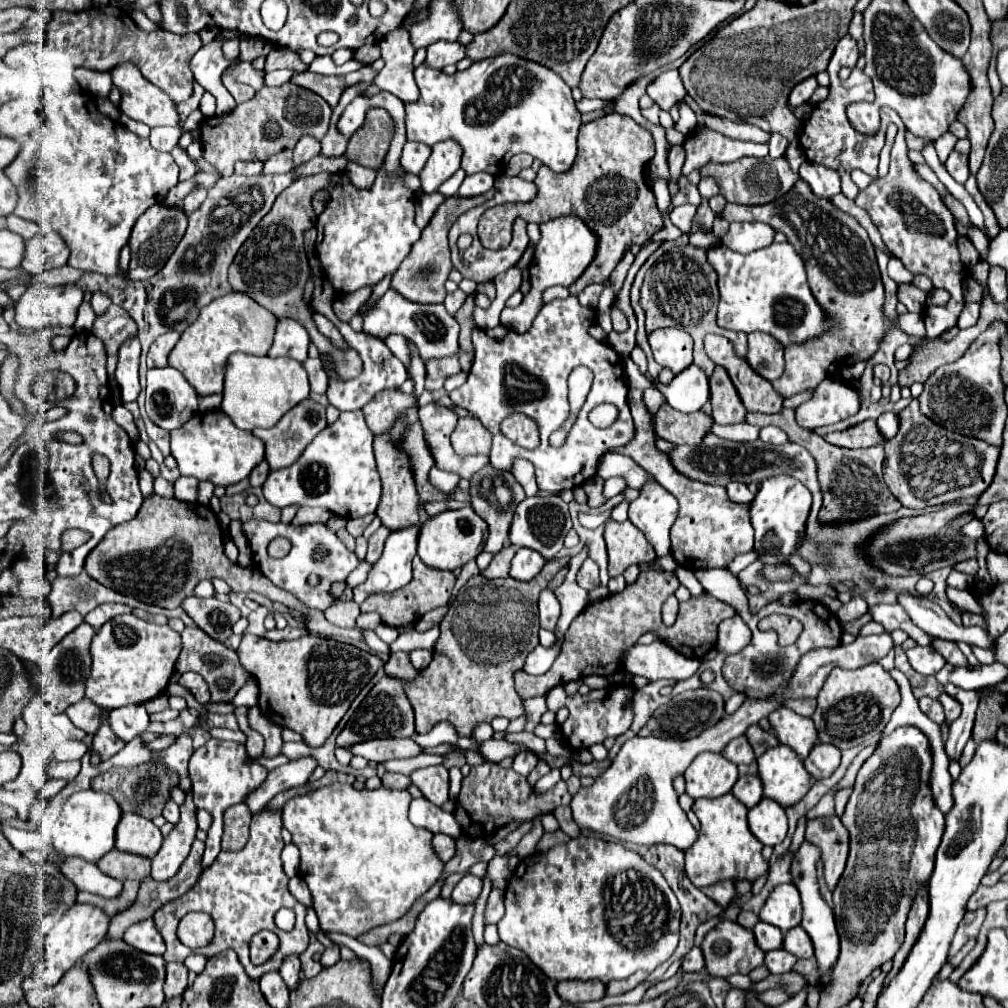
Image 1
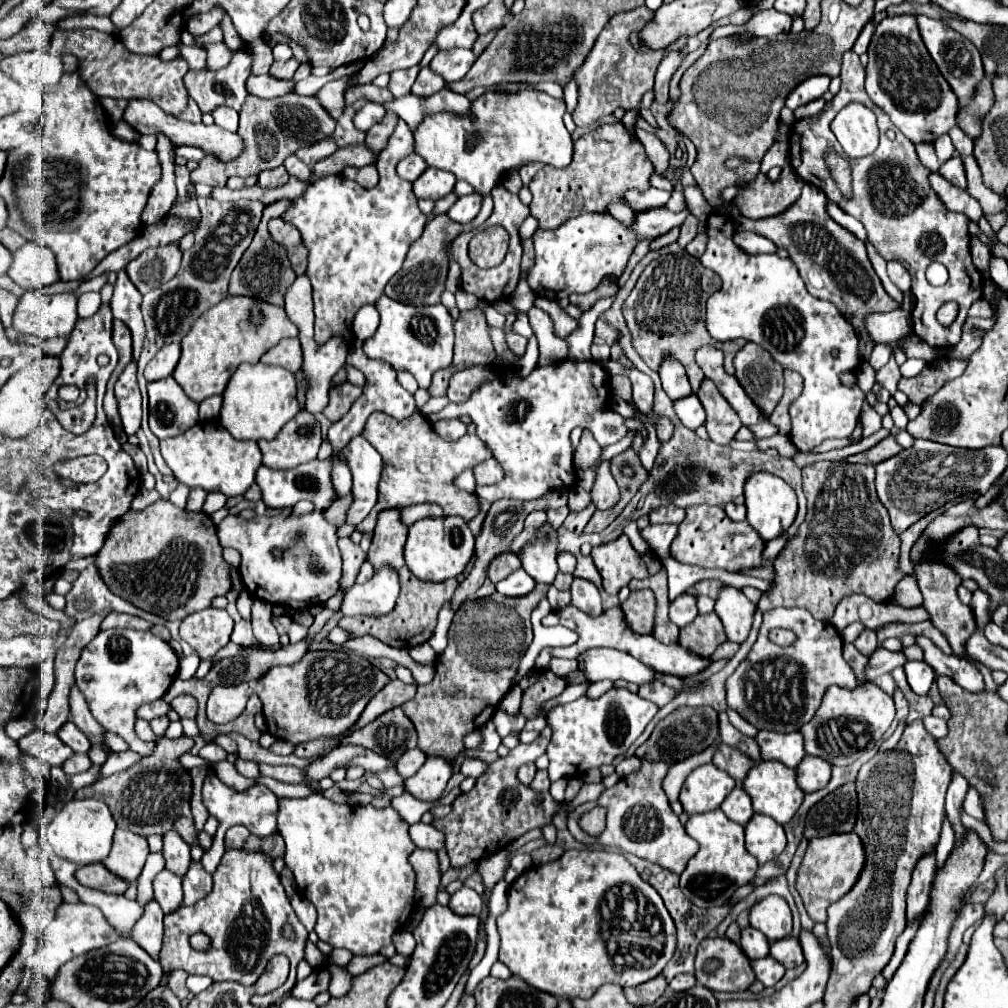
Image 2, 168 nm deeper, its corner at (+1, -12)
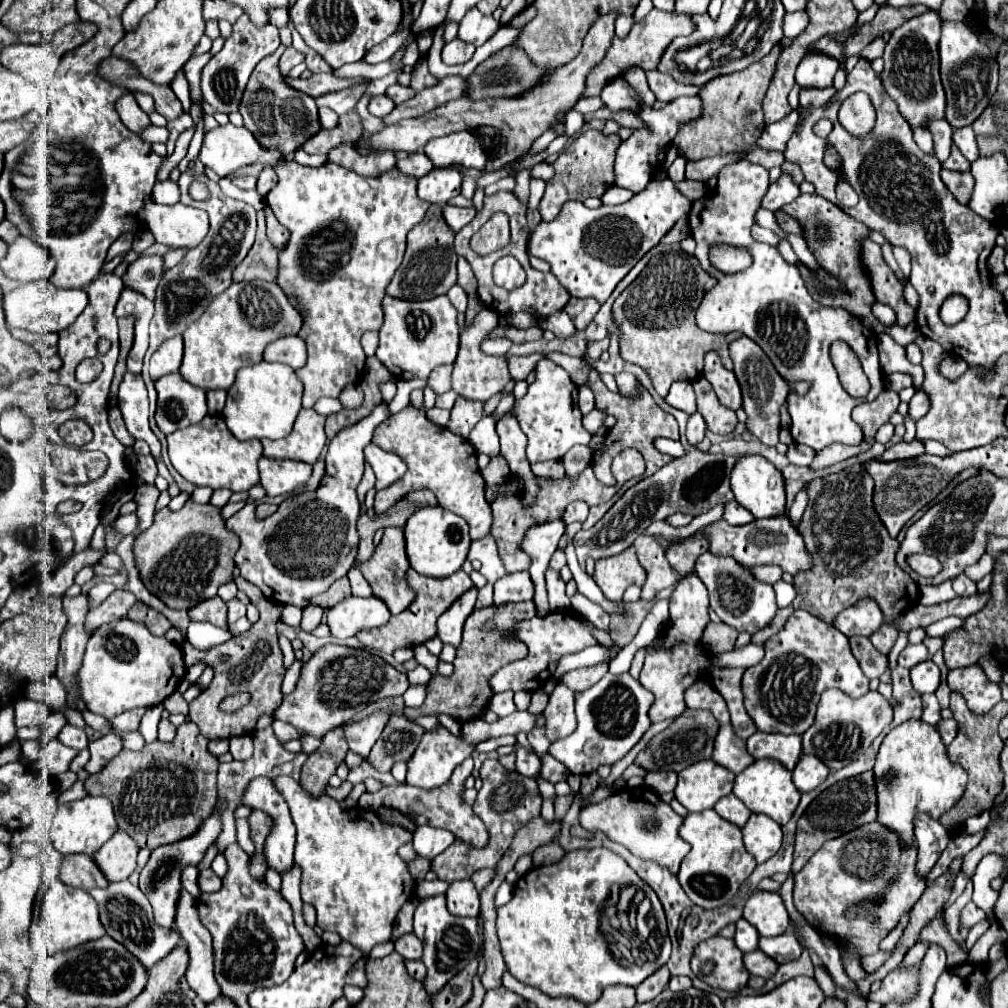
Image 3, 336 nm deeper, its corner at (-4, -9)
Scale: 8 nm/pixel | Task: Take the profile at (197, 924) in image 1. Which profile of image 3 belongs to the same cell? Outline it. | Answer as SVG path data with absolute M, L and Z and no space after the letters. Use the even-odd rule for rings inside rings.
M182 889L182 895L178 897L174 925L186 941L190 953L190 965L186 971L188 985L204 1003L210 1003L220 995L220 987L212 971L212 937L198 919L196 899L186 889Z

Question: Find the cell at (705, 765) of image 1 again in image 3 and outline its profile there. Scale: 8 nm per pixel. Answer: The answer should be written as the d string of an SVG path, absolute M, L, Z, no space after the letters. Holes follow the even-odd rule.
M708 759L680 771L674 793L690 813L698 813L712 809L720 797L728 795L734 787L734 777L736 775L732 771Z

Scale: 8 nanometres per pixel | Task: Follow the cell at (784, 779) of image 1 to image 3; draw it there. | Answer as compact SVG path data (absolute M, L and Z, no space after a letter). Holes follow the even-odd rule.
M760 759L738 773L734 781L734 795L738 795L738 799L742 799L742 803L752 813L770 815L780 825L786 825L790 821L790 815L794 815L800 799L800 791L792 783L792 771L786 771L780 763L774 763L772 759Z

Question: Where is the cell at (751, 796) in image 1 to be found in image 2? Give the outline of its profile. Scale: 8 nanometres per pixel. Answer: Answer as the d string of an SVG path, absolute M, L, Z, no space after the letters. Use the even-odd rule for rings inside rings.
M733 788L733 790L731 790L731 794L723 800L721 810L723 810L733 822L737 822L737 824L741 824L741 826L745 826L745 824L751 820L751 816L753 816L751 798L749 798L745 792L741 792L741 788Z

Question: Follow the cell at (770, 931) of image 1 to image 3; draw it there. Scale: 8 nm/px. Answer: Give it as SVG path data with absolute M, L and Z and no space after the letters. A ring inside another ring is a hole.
M738 919L736 921L736 947L742 953L750 953L758 949L758 931L754 925L750 925L746 919Z

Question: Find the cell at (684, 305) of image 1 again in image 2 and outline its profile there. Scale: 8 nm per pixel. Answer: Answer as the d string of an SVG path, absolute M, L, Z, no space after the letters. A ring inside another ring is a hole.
M675 244L665 246L655 254L655 258L641 272L635 288L623 302L621 310L631 332L633 348L643 358L643 362L653 372L659 370L659 364L667 356L681 362L685 366L691 388L697 390L697 386L705 378L693 358L697 348L705 344L721 348L725 352L725 372L733 374L733 354L737 354L737 350L745 346L745 340L739 338L729 342L717 342L709 338L709 332L705 330L705 302L713 292L721 288L721 278L709 268L701 266L699 258L693 258L685 250L675 248Z

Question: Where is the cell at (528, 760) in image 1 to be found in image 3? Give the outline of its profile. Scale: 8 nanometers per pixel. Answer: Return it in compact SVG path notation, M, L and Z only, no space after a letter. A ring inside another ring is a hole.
M518 747L516 749L516 771L520 775L536 777L540 773L540 767L542 767L542 763L540 763L540 757L538 755L526 751L524 747Z

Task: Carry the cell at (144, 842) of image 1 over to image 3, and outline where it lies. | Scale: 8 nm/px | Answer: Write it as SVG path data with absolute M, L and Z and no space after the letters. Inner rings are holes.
M116 831L114 839L110 839L110 843L104 843L94 859L108 881L124 881L136 869L138 851L140 847L134 843L134 839L130 839L130 835Z

